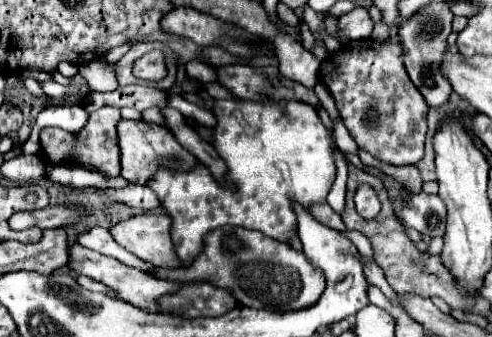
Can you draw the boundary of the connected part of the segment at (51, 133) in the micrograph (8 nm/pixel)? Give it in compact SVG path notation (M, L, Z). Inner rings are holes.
M102 107L90 115L86 127L78 135L70 135L68 131L58 129L58 127L42 129L40 145L50 163L72 163L72 157L74 157L74 163L80 167L86 167L90 171L96 171L108 177L118 177L120 175L120 147L118 147L116 125L120 119L122 117L116 107Z

